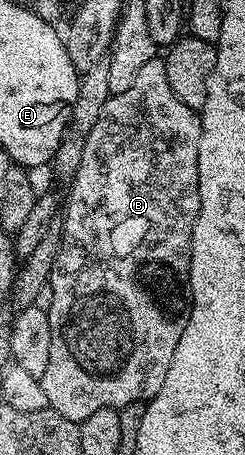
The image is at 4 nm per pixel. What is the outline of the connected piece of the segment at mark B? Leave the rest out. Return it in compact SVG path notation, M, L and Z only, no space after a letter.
M163 57L151 58L134 76L134 84L126 88L126 92L111 95L102 106L102 112L95 121L94 128L86 137L82 151L82 162L70 179L72 191L68 194L68 202L63 203L62 213L65 228L62 232L61 248L54 260L53 271L50 272L47 289L52 295L53 303L48 310L50 320L50 364L46 372L39 378L42 392L46 392L48 409L66 416L66 420L79 424L86 416L100 411L102 408L120 410L135 402L147 403L154 397L158 388L166 384L166 372L170 372L170 360L174 360L174 348L178 348L178 340L182 340L184 326L188 322L190 309L190 291L188 289L188 273L190 272L190 256L192 255L192 233L196 217L200 211L200 193L198 192L198 144L200 143L200 114L191 110L178 96L174 96L174 88L170 88L170 80L166 80L166 68Z

